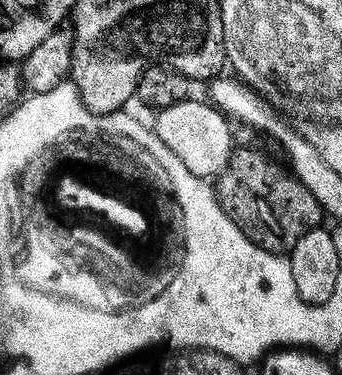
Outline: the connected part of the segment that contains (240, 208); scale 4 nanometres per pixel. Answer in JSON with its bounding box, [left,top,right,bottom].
[215,147,323,254]

